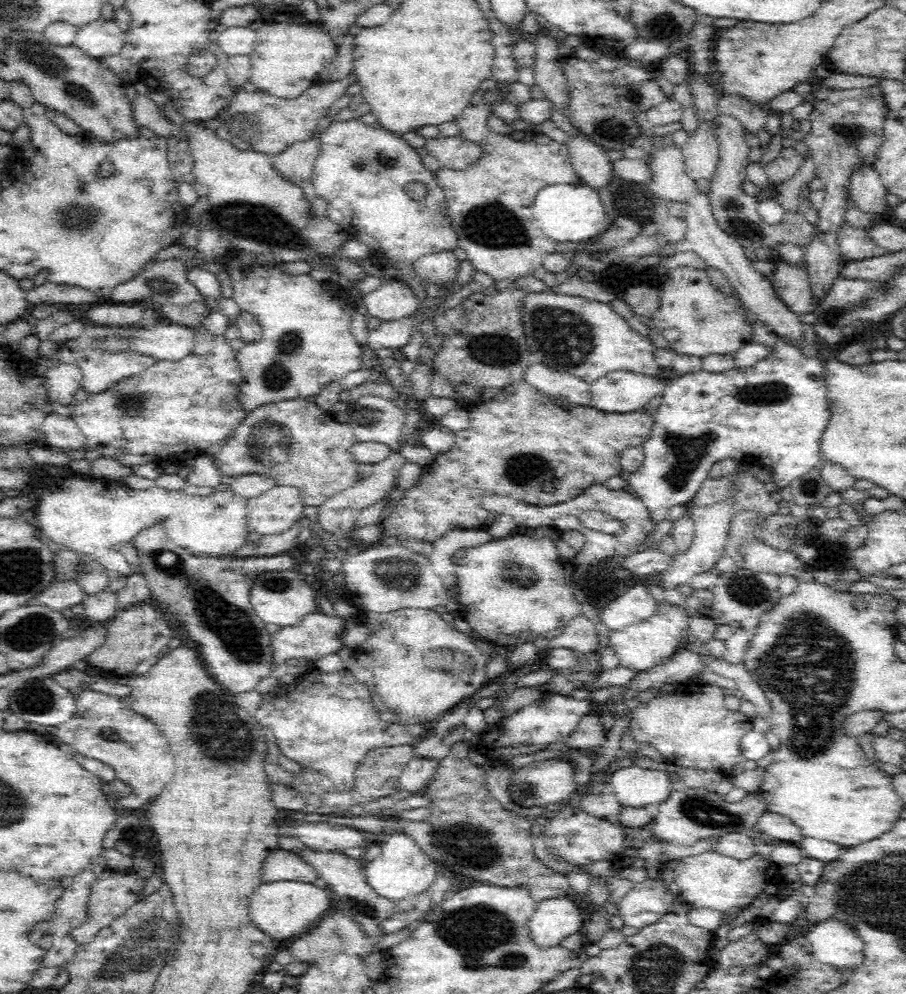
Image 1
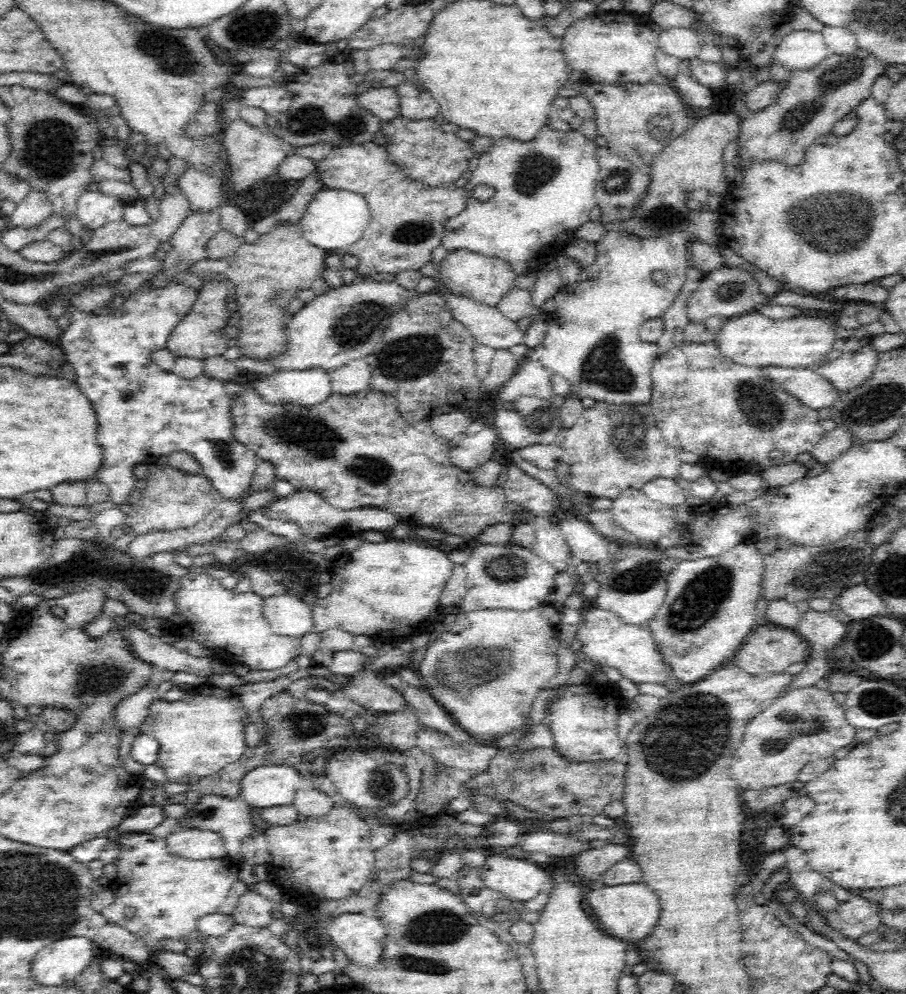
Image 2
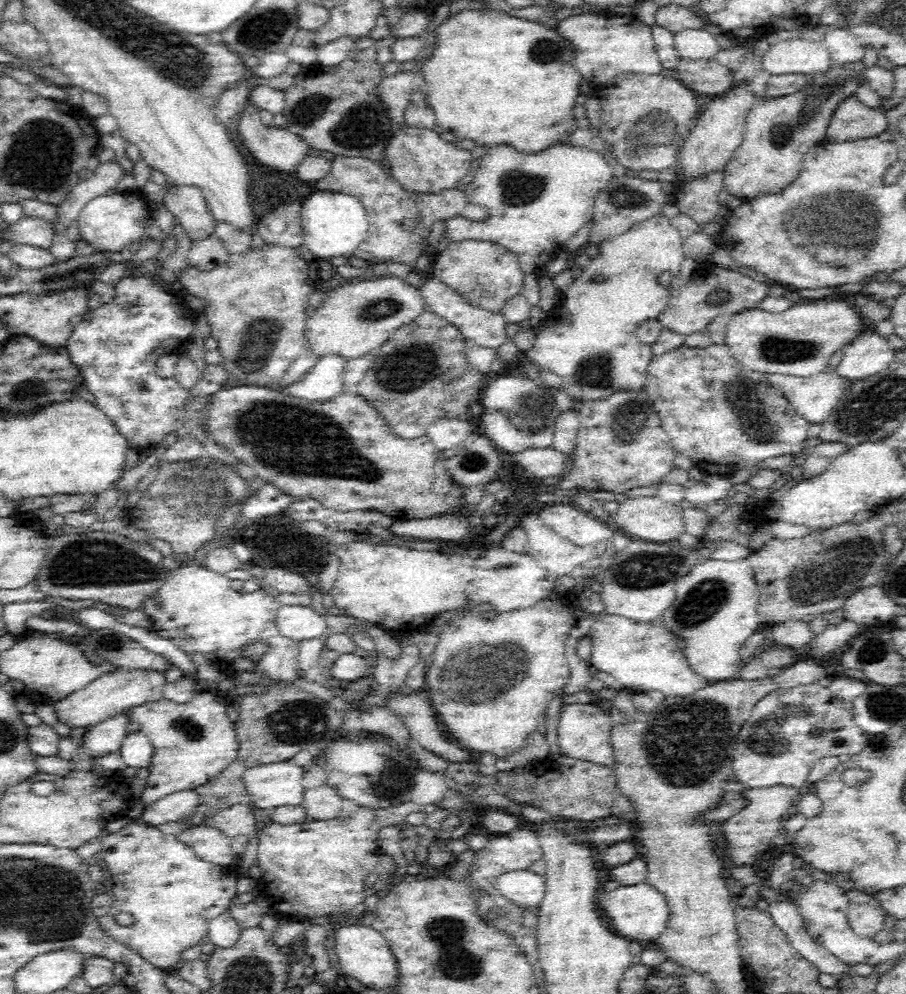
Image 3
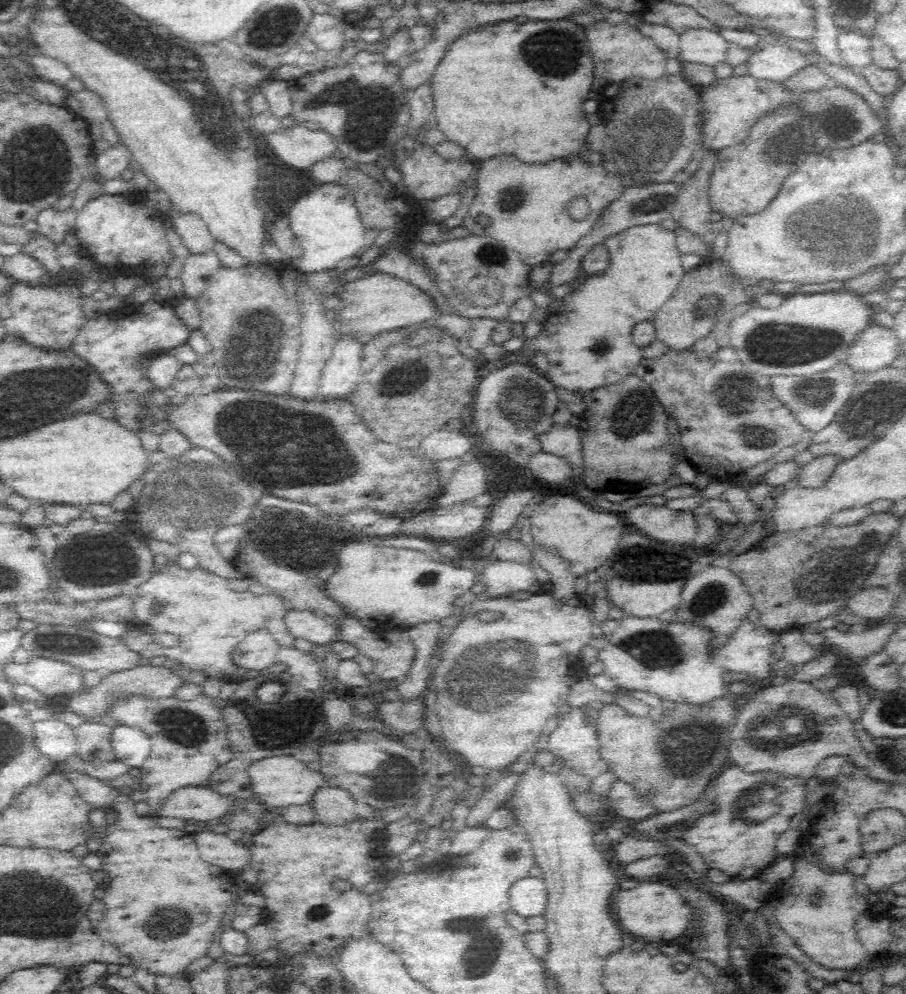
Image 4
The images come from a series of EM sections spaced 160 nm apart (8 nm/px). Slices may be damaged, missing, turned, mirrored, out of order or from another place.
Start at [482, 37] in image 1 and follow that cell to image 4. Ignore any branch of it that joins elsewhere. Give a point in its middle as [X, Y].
[516, 90]

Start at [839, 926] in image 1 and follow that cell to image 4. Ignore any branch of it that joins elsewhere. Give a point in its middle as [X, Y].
[26, 989]

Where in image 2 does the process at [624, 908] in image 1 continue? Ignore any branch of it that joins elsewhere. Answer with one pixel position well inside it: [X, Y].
[253, 911]

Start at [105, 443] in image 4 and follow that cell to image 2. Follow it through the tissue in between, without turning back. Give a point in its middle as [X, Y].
[10, 434]

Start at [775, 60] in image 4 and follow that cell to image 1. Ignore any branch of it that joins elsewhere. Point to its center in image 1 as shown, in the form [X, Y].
[102, 39]

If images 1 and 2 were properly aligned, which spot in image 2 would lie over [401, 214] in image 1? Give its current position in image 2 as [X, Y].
[504, 214]

